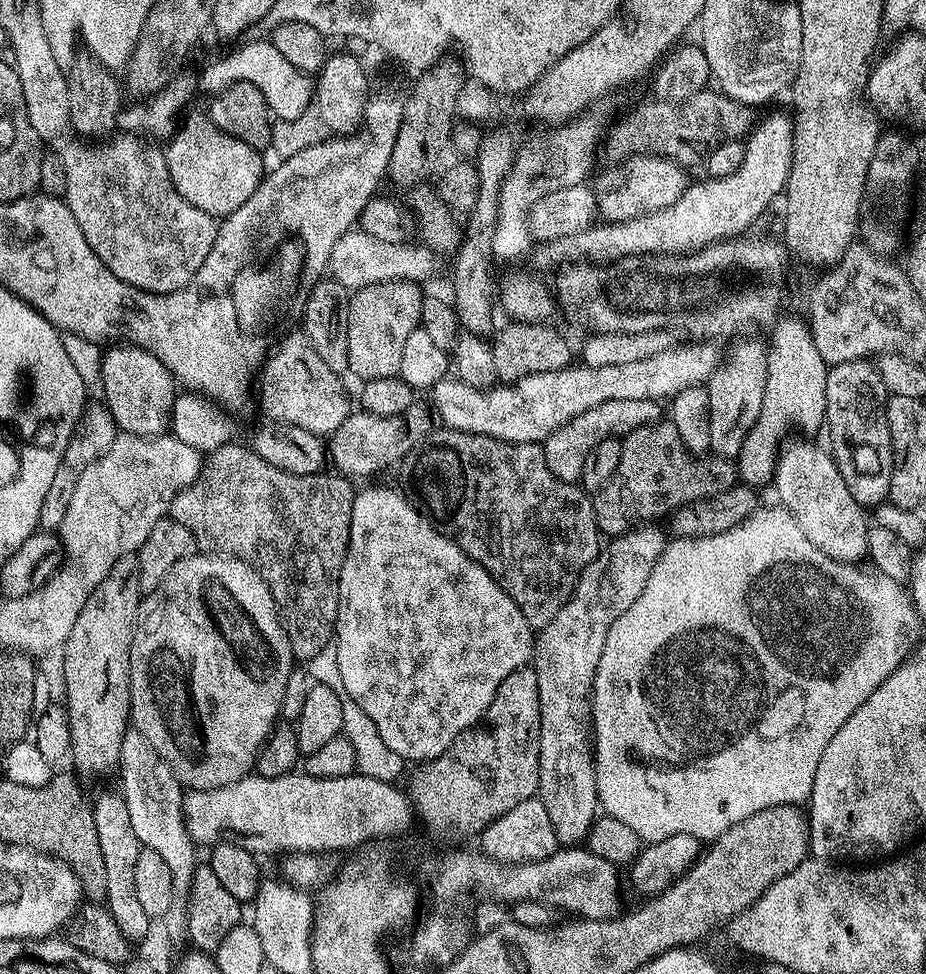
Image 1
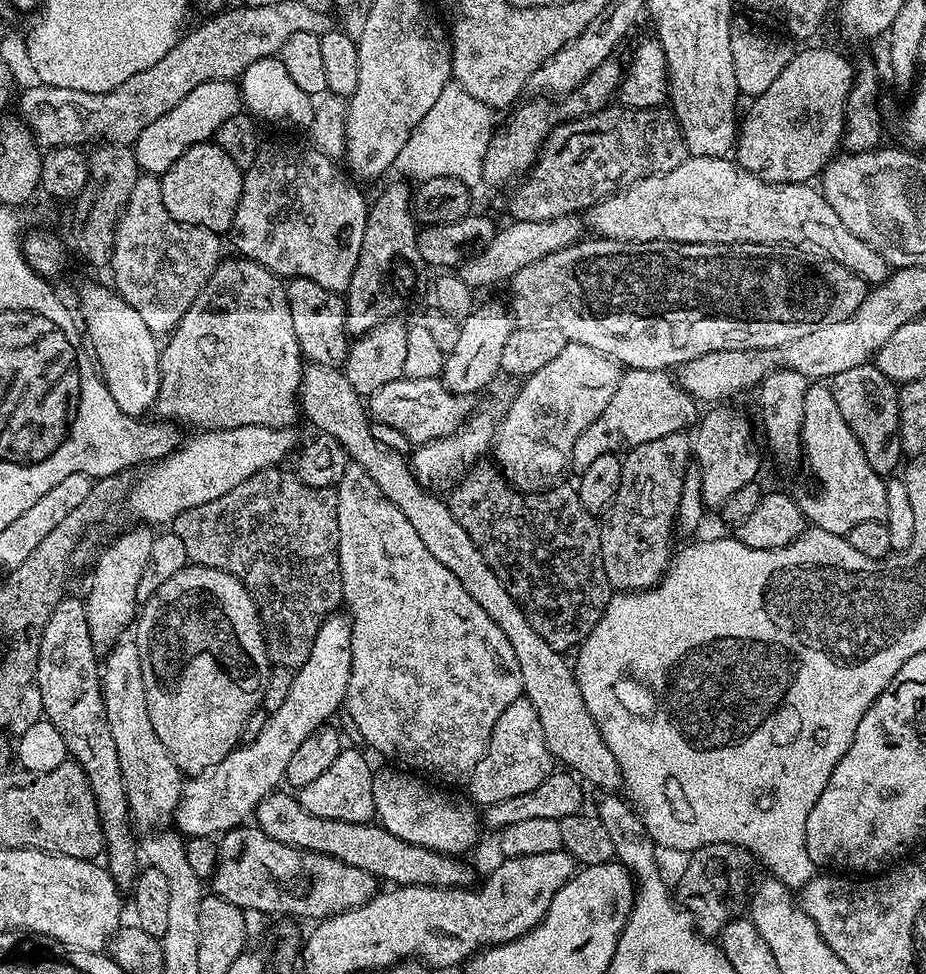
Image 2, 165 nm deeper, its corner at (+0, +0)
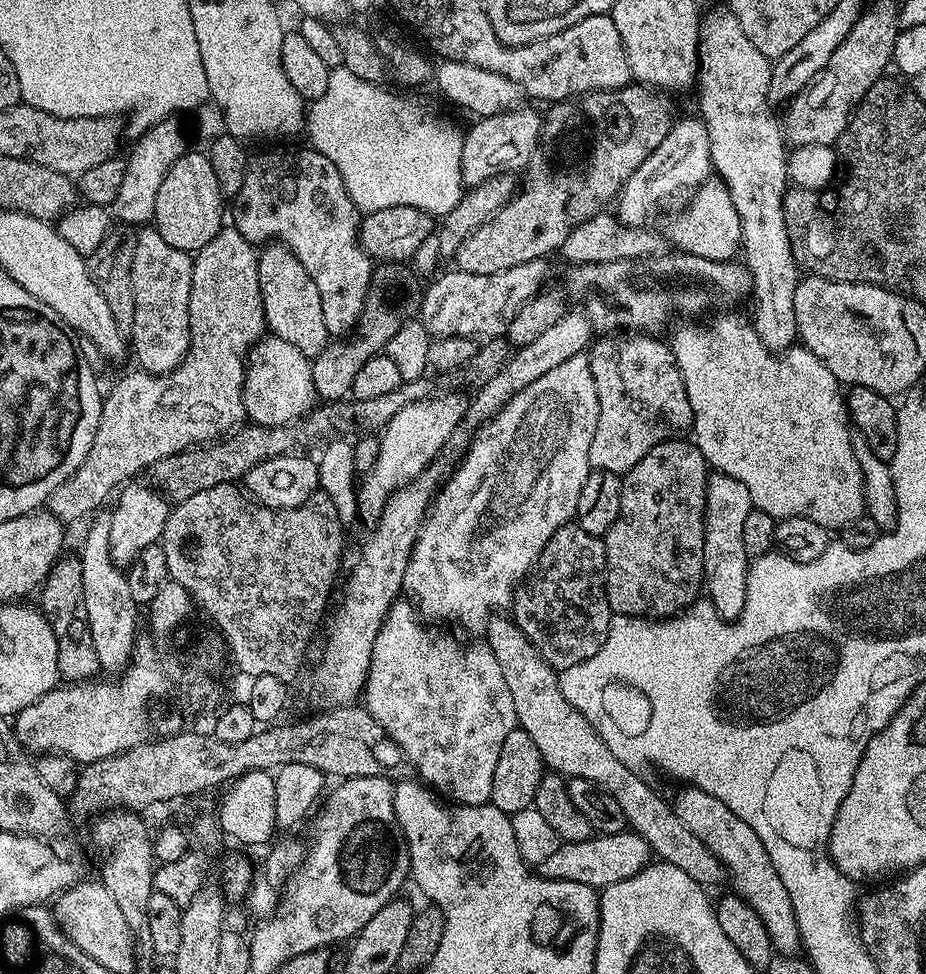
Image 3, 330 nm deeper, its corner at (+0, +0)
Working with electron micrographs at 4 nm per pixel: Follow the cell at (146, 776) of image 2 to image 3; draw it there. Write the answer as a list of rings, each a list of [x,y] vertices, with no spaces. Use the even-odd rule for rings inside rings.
[[[108,510],[97,511],[91,517],[92,525],[84,536],[84,545],[78,549],[78,555],[82,562],[82,594],[86,594],[90,638],[94,638],[94,650],[98,650],[98,662],[105,673],[120,674],[132,659],[132,647],[138,639],[138,631],[136,632],[138,606],[134,598],[130,598],[130,582],[125,569],[119,568],[114,558],[110,558],[111,517],[112,513]]]

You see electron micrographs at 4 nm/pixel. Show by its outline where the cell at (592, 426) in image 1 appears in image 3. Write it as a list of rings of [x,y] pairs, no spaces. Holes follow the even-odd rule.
[[[616,334],[611,338],[597,339],[591,345],[590,359],[594,374],[594,386],[598,390],[598,426],[594,430],[594,442],[590,442],[590,462],[593,469],[601,468],[617,474],[629,472],[631,468],[638,466],[638,462],[642,462],[642,458],[646,458],[646,454],[650,454],[650,450],[654,450],[654,446],[658,446],[663,440],[679,437],[681,434],[687,433],[692,427],[690,398],[686,398],[686,386],[682,382],[682,374],[676,365],[676,355],[672,353],[671,347],[665,341],[663,344],[662,341],[656,339],[660,338],[652,334]]]

